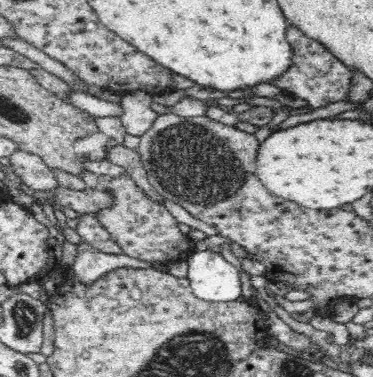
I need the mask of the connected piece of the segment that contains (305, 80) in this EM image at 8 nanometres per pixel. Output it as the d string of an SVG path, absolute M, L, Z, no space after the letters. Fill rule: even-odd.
M287 24L287 41L293 49L291 66L271 85L288 90L293 97L307 100L313 109L319 109L329 103L339 102L348 98L351 87L351 69L345 66L334 54L331 54L323 44L309 38L303 31Z

